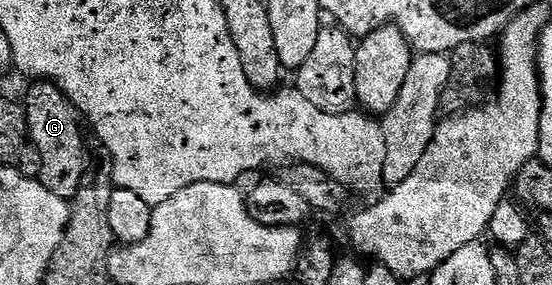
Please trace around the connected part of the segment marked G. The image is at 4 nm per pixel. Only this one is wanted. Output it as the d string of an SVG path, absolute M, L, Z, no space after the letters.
M51 82L30 83L29 93L23 99L23 107L27 114L27 126L31 134L31 142L41 155L41 184L55 198L63 198L72 202L83 178L91 167L91 152L85 149L85 136L81 133L83 117L72 102Z

